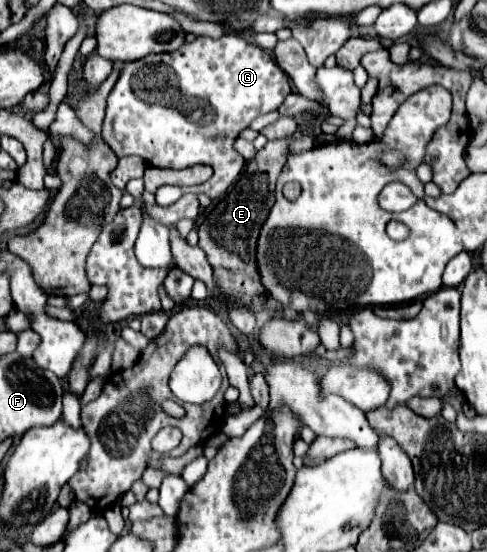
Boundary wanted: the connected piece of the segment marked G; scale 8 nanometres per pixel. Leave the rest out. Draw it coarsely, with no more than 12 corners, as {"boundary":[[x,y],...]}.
{"boundary":[[235,33],[125,63],[103,139],[153,167],[213,167],[216,200],[233,147],[277,111],[289,77]]}

